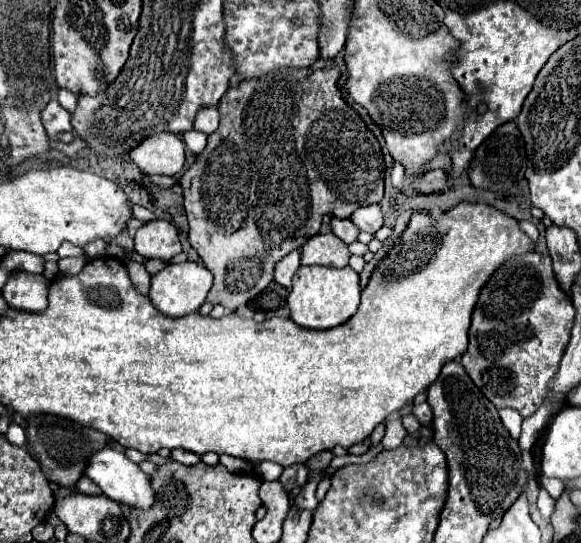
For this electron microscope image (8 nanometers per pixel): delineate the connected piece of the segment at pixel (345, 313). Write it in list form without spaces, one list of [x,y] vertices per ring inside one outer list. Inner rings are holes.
[[[300,266],[292,280],[292,290],[288,294],[290,318],[310,330],[326,330],[344,324],[348,318],[356,314],[360,304],[360,278],[358,274],[346,268],[324,268],[324,266]]]

